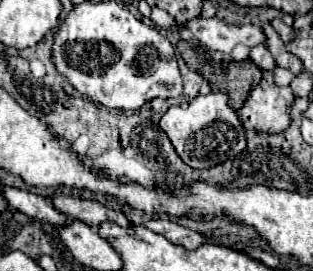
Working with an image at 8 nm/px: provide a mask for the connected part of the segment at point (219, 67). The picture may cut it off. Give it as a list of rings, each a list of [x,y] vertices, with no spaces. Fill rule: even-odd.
[[[178,41],[176,49],[180,51],[182,59],[188,67],[194,67],[212,87],[212,91],[222,91],[228,95],[228,105],[232,109],[240,109],[254,85],[260,83],[262,71],[252,63],[246,61],[214,61],[204,49],[194,43]]]

